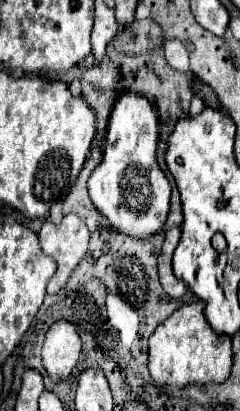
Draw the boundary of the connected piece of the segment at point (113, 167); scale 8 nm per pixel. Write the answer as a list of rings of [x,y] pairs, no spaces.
[[[121,92],[109,116],[107,136],[103,140],[103,160],[89,178],[89,196],[93,204],[97,206],[97,210],[109,220],[113,228],[117,228],[119,232],[131,234],[131,236],[139,236],[139,238],[149,238],[157,234],[163,228],[167,210],[169,210],[171,184],[157,164],[157,154],[155,154],[157,138],[159,138],[159,118],[157,118],[153,104],[143,94]]]

